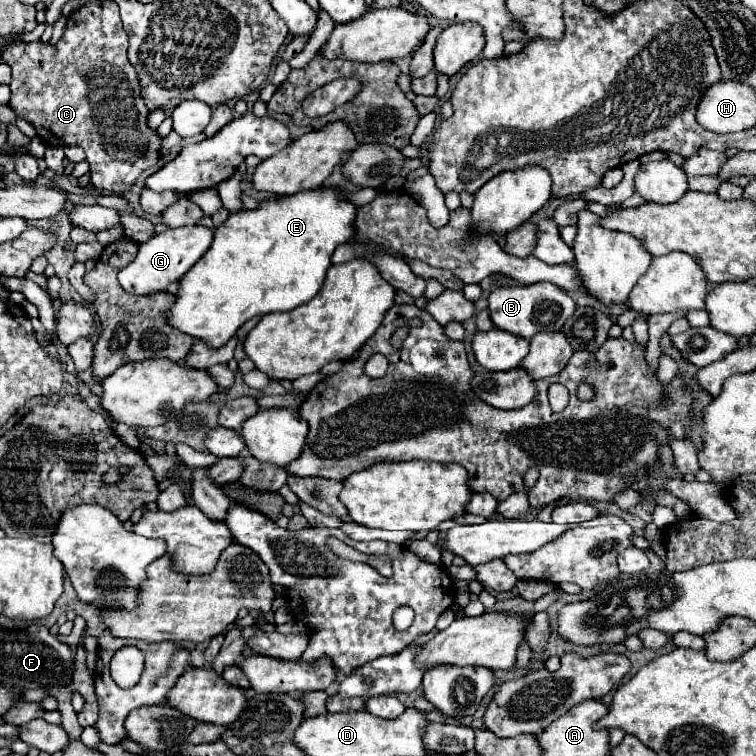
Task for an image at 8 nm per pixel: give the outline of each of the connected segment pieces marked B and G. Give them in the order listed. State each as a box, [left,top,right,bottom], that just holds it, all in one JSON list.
[[489,283,575,339],[119,225,213,295]]

